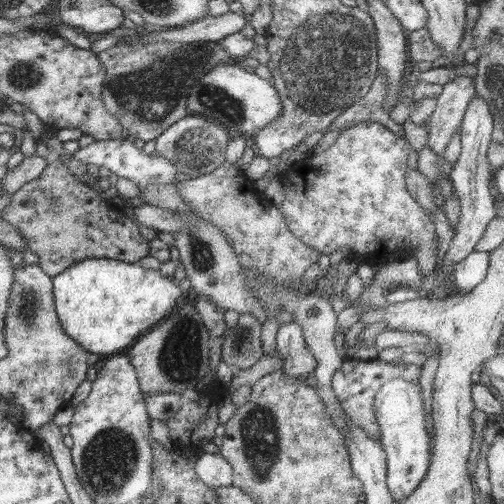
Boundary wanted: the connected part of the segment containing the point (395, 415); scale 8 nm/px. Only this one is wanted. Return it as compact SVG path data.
M392 379L375 396L375 411L381 426L380 443L387 460L387 485L396 502L409 498L429 472L430 438L426 431L421 386L404 379Z

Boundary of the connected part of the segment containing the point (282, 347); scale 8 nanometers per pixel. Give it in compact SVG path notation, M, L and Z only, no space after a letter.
M296 322L280 324L276 334L275 352L284 359L284 374L296 379L304 379L304 377L312 375L314 370L316 370L316 366L318 366L316 358L307 350L302 334L303 329Z

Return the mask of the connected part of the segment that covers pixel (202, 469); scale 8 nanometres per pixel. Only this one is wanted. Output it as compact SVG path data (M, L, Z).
M200 454L194 463L197 475L210 488L227 487L233 484L233 465L218 454Z

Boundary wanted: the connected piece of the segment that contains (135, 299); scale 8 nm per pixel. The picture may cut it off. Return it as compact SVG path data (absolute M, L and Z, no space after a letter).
M93 258L73 264L53 277L53 294L62 329L86 352L117 355L142 332L168 317L182 290L160 270L121 260Z

